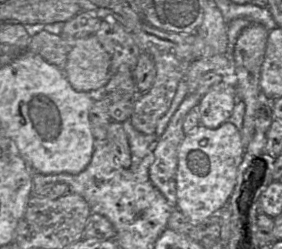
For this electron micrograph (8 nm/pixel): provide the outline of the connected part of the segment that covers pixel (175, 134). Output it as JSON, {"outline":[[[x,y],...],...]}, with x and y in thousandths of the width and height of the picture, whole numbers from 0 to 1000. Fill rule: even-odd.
{"outline":[[[670,369],[642,410],[553,570],[546,647],[528,675],[532,727],[613,831],[628,827],[624,691],[631,594],[656,546],[649,486],[660,458],[695,430],[709,390],[695,369]]]}

